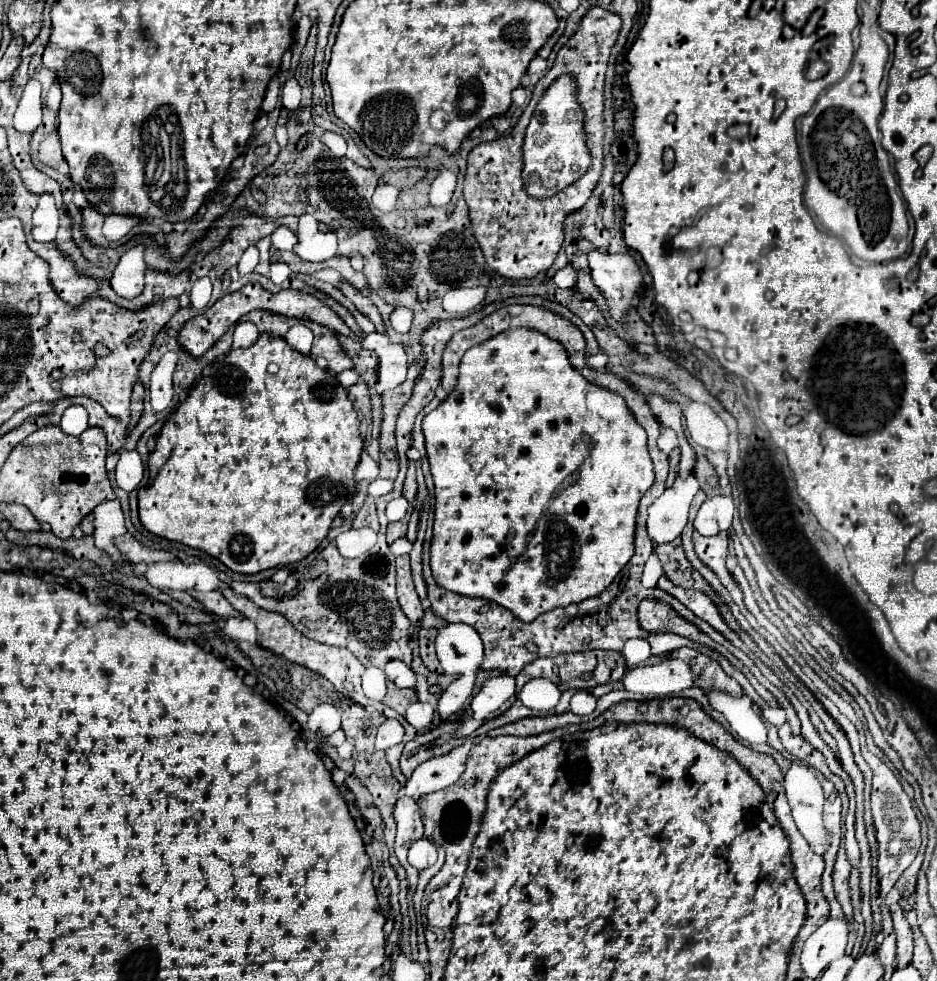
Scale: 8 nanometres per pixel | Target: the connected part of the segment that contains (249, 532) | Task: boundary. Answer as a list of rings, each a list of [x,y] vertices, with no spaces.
[[[261,334],[251,348],[231,350],[223,362],[211,366],[211,376],[205,376],[195,388],[189,390],[185,402],[169,416],[161,434],[157,436],[155,450],[149,456],[149,486],[139,490],[139,518],[143,526],[161,538],[181,542],[191,548],[199,548],[217,560],[221,560],[229,570],[239,574],[257,574],[267,568],[287,566],[307,558],[327,536],[333,518],[341,512],[343,504],[349,502],[357,492],[355,468],[363,450],[363,436],[359,430],[357,410],[349,400],[345,388],[339,384],[337,376],[329,370],[323,370],[307,354],[293,350],[285,338]]]

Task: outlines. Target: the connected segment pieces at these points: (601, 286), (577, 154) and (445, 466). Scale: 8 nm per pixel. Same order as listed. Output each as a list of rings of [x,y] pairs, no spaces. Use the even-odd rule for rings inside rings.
[[[599,250],[591,252],[589,266],[597,290],[607,300],[609,314],[615,322],[625,322],[627,312],[635,308],[633,298],[643,286],[639,266],[629,254],[601,254]]]
[[[559,76],[539,100],[531,124],[527,128],[523,160],[523,182],[533,198],[555,196],[559,190],[573,184],[587,172],[591,156],[583,140],[583,112],[577,104],[575,82],[571,76]]]
[[[511,328],[479,346],[473,346],[465,352],[459,372],[461,374],[457,388],[449,394],[445,402],[441,402],[437,410],[429,412],[423,420],[427,458],[435,482],[435,520],[431,542],[431,570],[435,582],[445,590],[463,596],[493,600],[503,608],[509,608],[523,622],[533,622],[539,614],[553,608],[599,596],[633,556],[637,506],[641,496],[653,484],[653,464],[647,452],[647,434],[635,422],[625,400],[621,400],[619,394],[589,384],[579,372],[575,372],[575,368],[571,368],[567,352],[559,342],[529,328]],[[529,516],[535,516],[535,528],[533,532],[525,534],[525,524],[529,522]]]

